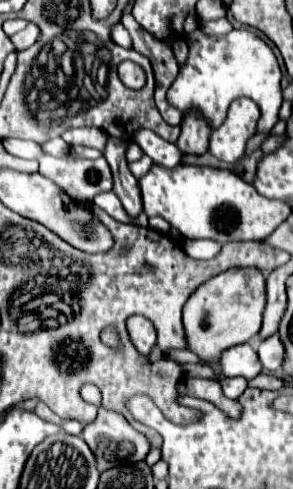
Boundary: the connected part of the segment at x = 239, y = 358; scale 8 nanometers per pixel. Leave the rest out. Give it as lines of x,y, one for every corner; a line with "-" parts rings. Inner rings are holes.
249,343
245,345
235,345
227,351
217,361
217,367
225,377
245,377
253,379
255,375
261,373
261,363
257,359
257,353

